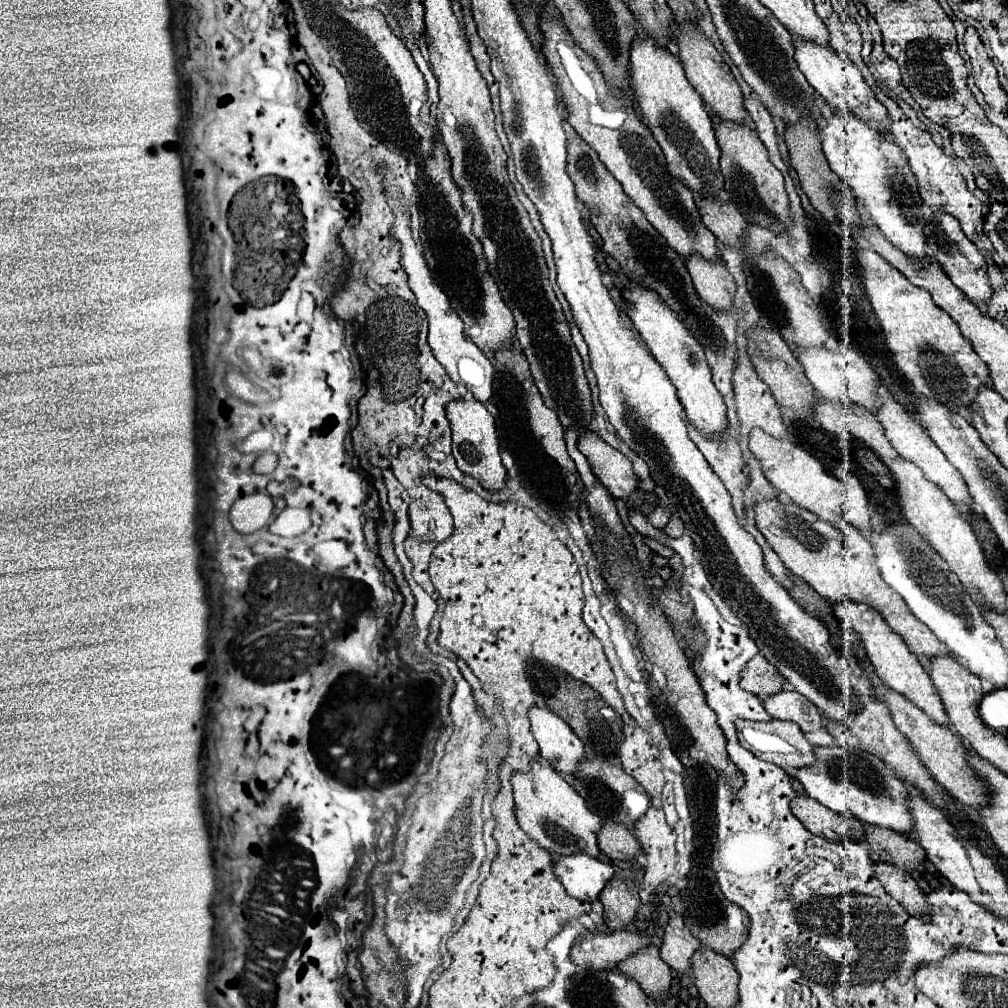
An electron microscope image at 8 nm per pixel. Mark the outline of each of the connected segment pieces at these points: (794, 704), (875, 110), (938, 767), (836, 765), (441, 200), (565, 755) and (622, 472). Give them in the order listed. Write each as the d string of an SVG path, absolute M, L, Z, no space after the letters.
M776 692L762 700L762 706L766 712L770 712L776 720L790 720L800 726L802 732L814 732L818 728L824 728L824 718L818 714L818 708L810 704L802 694L798 692Z
M796 36L792 38L792 44L796 48L794 52L794 60L798 62L802 74L806 76L806 80L814 86L814 90L836 110L850 110L854 114L858 114L864 122L868 122L872 128L886 132L890 120L888 120L888 112L886 108L876 100L874 92L870 90L870 86L864 82L860 70L856 68L856 64L852 60L842 60L832 48L828 46L818 46L810 40L798 40Z
M874 672L868 676L870 682L872 682L872 688L874 688L874 698L882 700L890 714L892 714L892 720L896 724L896 728L906 736L906 740L912 744L914 752L918 754L920 762L930 770L932 778L944 786L958 802L964 802L968 806L972 806L973 809L978 811L980 806L986 806L988 804L988 786L984 784L984 780L980 780L976 776L976 772L972 772L972 768L968 766L966 762L966 754L968 750L972 750L965 744L962 744L960 736L956 736L950 728L946 726L940 726L936 724L934 720L930 720L916 704L912 704L910 700L906 700L906 696L890 690Z
M816 746L816 762L812 766L800 768L796 780L804 786L806 794L816 798L820 804L828 806L840 814L852 814L866 824L876 824L882 828L896 830L900 834L910 834L914 830L912 816L906 806L906 786L896 778L896 774L876 756L864 750L842 750L838 746Z
M440 134L434 140L432 156L424 162L416 180L416 202L420 208L420 240L426 262L436 284L440 284L450 298L454 310L464 322L464 334L480 348L494 352L502 344L512 344L514 316L504 304L500 290L488 274L486 256L480 240L472 234L472 216L462 204L462 192L450 174L450 158Z
M534 704L528 712L528 718L534 740L540 746L540 756L546 758L554 770L574 774L580 760L586 756L582 740L548 706Z
M588 430L582 434L576 446L586 456L596 478L614 498L624 500L630 492L636 490L638 476L632 470L632 462L622 452L606 444L596 432Z

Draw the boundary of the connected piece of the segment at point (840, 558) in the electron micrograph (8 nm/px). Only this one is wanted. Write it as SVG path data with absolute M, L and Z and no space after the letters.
M778 496L772 500L760 500L754 506L754 514L756 528L764 534L770 548L780 556L784 566L794 576L800 576L826 600L840 602L844 598L850 598L854 602L864 602L876 608L890 624L890 628L904 638L910 652L922 660L928 656L940 656L948 652L946 646L920 620L914 618L914 614L906 608L906 602L902 602L902 596L898 596L882 580L874 566L872 546L860 534L854 534L848 540L842 534L842 530L820 520L818 516L812 516L812 512L808 512L806 508L784 502L786 500Z

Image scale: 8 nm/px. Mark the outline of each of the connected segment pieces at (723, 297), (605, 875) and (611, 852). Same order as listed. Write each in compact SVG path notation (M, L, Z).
M692 254L688 260L684 260L684 264L690 270L692 284L702 300L710 308L730 310L736 284L734 284L734 278L728 274L726 266L720 262L704 260L698 254Z
M588 854L556 856L552 860L554 876L562 882L566 892L578 900L594 900L614 876L612 864L606 864Z
M602 824L596 832L598 848L610 860L634 860L636 852L640 852L640 844L636 836L624 824Z

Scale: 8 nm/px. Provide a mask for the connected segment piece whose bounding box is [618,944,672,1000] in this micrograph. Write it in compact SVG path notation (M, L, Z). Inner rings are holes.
M648 944L634 956L618 962L618 970L634 978L648 996L656 996L658 1000L668 996L672 974L654 944Z

